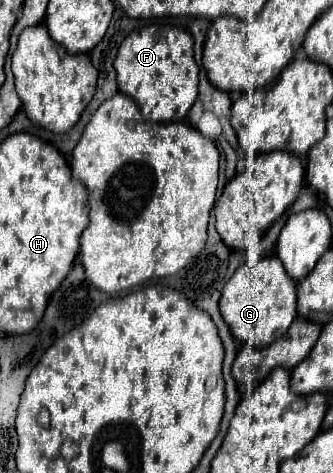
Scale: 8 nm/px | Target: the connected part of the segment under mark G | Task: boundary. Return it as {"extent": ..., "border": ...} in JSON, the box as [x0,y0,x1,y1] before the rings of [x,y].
{"extent":[220,255,296,347],"border":[[[276,255],[262,257],[256,263],[246,261],[224,285],[220,313],[236,340],[252,347],[266,347],[282,337],[296,317],[296,281],[282,269]]]}

